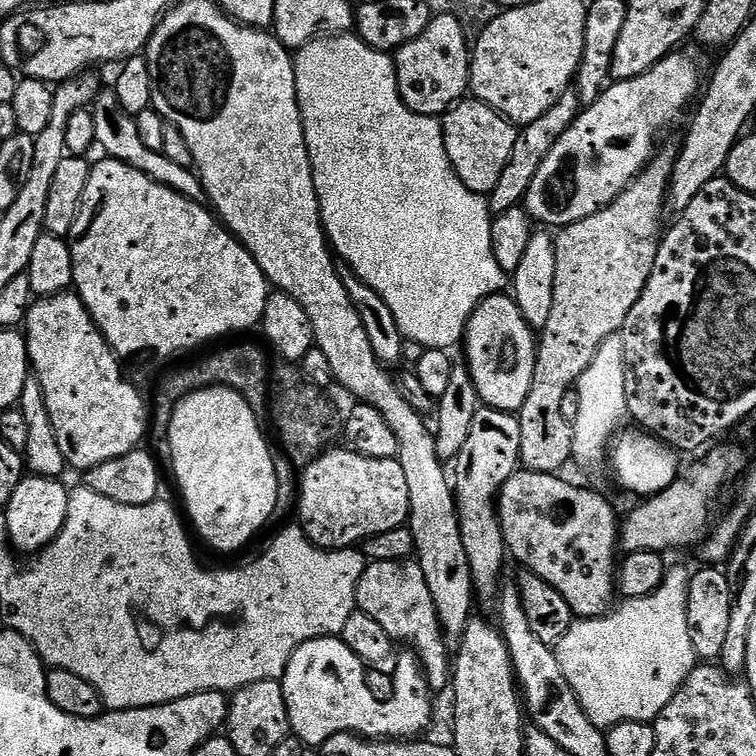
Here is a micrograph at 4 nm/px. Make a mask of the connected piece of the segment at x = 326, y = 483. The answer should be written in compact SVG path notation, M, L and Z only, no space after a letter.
M333 446L303 469L298 480L298 524L304 529L308 541L317 548L350 548L370 536L386 534L387 531L407 525L409 510L410 486L406 486L406 474L402 471L399 459L375 460L347 446Z

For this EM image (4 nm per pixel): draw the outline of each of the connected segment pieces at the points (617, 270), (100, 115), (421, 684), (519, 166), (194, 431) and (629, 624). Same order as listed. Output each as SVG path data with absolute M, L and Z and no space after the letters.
M657 151L630 187L621 196L614 198L614 202L598 210L598 214L590 214L590 218L574 222L555 233L554 307L550 313L550 322L546 322L546 326L539 333L534 382L530 382L530 394L526 394L526 402L518 413L520 463L529 472L556 474L564 470L560 468L566 467L572 460L572 425L562 418L562 398L567 391L574 388L590 362L594 362L606 338L617 335L623 329L634 302L638 302L654 270L654 258L658 254L662 239L660 219L664 216L664 208L666 212L668 185L672 183L675 165L676 157L671 151Z
M103 89L92 104L92 113L95 118L95 138L100 150L109 159L114 159L130 165L142 173L146 173L151 180L159 184L166 185L175 192L181 193L189 200L195 201L196 204L207 203L204 186L197 175L192 174L191 169L186 167L181 161L170 159L167 155L161 152L156 152L147 149L142 143L142 138L139 137L137 122L135 117L129 115L126 110L123 110L122 104L118 102L118 98L113 89Z
M323 636L317 640L306 642L303 646L305 653L312 652L312 676L304 672L300 676L300 693L290 700L290 712L304 724L312 724L312 740L316 746L323 746L330 738L334 738L343 732L350 732L361 738L379 738L382 740L404 740L405 738L416 738L428 728L432 720L432 697L434 692L428 686L424 667L415 651L407 650L396 660L396 669L392 672L392 693L388 700L379 696L374 689L368 685L368 672L365 661L360 659L350 646L335 636Z
M569 90L566 94L562 94L562 98L558 98L558 102L554 102L554 106L550 106L550 110L546 110L546 114L542 114L542 118L523 125L517 131L510 162L506 162L506 170L502 170L502 178L498 178L498 186L494 186L494 190L486 196L488 207L493 213L505 212L523 205L526 194L530 190L530 182L534 182L534 177L538 175L546 154L554 150L554 142L558 142L558 138L562 138L562 134L570 130L570 126L578 119L581 111L582 105L578 94L574 90Z
M204 386L197 387L195 392L191 392L185 400L180 400L171 409L172 421L168 424L168 448L172 451L172 472L176 475L176 484L180 487L180 492L184 495L184 504L188 507L187 519L192 519L191 527L200 531L200 536L212 548L217 548L220 552L236 552L239 548L244 548L256 536L256 531L269 519L273 519L276 503L278 502L278 478L276 477L277 457L272 457L272 452L268 449L268 440L264 437L264 432L260 429L261 417L250 406L250 402L239 390L231 386Z
M669 567L662 586L654 590L654 594L637 600L624 600L620 609L617 607L603 616L573 619L570 630L566 630L566 638L554 646L558 666L562 666L566 682L570 682L572 693L594 726L607 730L622 722L655 721L670 698L674 698L676 691L686 682L692 669L697 667L696 651L688 643L689 579L689 569Z

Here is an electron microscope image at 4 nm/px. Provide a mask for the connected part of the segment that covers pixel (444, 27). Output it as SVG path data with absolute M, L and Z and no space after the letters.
M451 14L433 15L430 26L406 46L396 49L396 77L402 102L414 114L443 117L449 108L460 103L470 92L470 42Z

